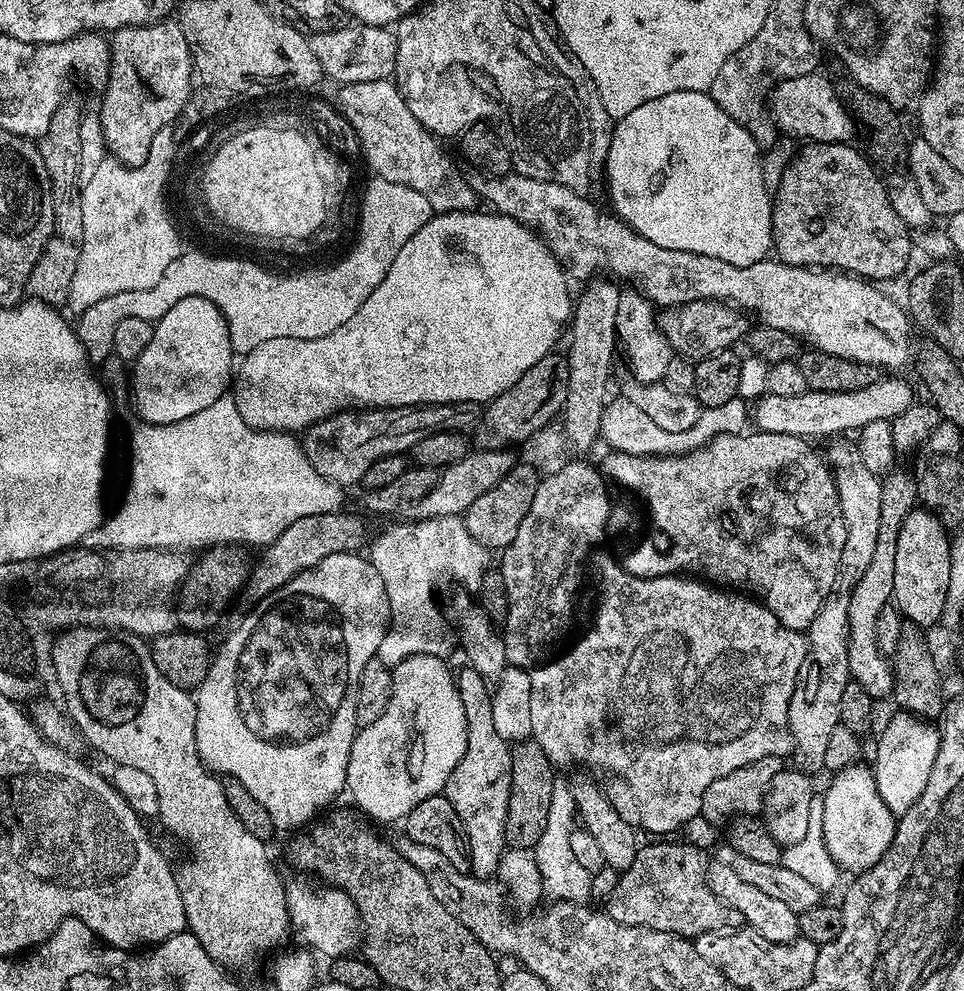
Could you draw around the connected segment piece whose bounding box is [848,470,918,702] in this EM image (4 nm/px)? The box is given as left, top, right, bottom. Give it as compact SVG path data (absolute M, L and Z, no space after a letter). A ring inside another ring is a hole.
M893 471L885 475L882 480L882 515L878 517L878 546L874 550L874 558L870 561L870 566L866 566L866 574L857 582L850 596L850 638L848 639L848 661L850 662L850 679L858 682L866 694L872 696L873 701L880 702L883 696L891 697L894 692L894 668L886 659L885 654L878 646L877 619L882 608L892 600L894 590L894 553L898 547L898 530L902 530L902 522L906 522L906 514L917 507L918 499L916 495L917 481L906 473Z

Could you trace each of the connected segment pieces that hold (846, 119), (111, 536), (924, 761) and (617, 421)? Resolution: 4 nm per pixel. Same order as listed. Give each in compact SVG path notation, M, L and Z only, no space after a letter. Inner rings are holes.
M799 76L784 80L772 89L770 115L781 133L789 132L792 136L801 136L801 141L818 144L842 144L853 139L851 136L858 131L857 121L847 104L833 98L828 84L825 84L827 77Z
M225 395L222 404L215 404L210 406L206 410L198 410L198 414L194 414L190 418L186 418L182 422L174 422L173 424L145 424L143 422L137 423L137 428L132 432L132 441L128 444L128 489L124 492L124 501L116 508L116 513L109 515L101 526L104 528L104 544L112 544L118 550L125 552L126 550L138 550L139 548L162 548L165 550L189 550L188 548L200 548L199 550L207 550L209 548L215 548L217 546L249 546L248 544L260 544L259 546L267 546L274 542L276 533L286 530L286 526L292 525L294 522L298 522L298 518L310 518L310 514L326 514L327 512L338 512L341 511L342 505L340 504L344 500L345 489L339 484L330 482L326 478L322 478L322 474L318 474L318 470L314 470L314 466L310 466L310 462L306 458L304 449L298 436L303 436L308 432L308 425L306 424L292 424L290 430L293 432L286 432L282 429L283 427L272 425L266 426L265 424L254 424L246 419L242 418L242 414L238 411L237 402L233 395ZM223 407L228 407L228 414L224 415ZM212 420L218 420L218 428L212 428ZM212 432L218 432L218 440L212 440Z
M903 710L897 713L887 722L880 734L872 769L882 800L886 802L893 815L901 816L918 800L926 788L927 779L930 778L934 762L937 761L942 734L925 719Z
M627 398L609 399L604 405L604 417L601 419L602 440L609 444L609 449L635 456L683 456L685 452L693 452L708 444L715 436L739 436L749 427L750 408L743 399L737 398L726 402L721 408L704 408L696 427L682 434L670 434L670 430L662 430L634 402Z

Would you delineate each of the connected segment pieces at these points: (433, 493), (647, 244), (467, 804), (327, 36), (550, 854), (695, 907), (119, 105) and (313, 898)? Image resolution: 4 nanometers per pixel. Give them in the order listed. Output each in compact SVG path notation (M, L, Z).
M481 448L469 451L468 456L462 458L462 462L454 462L437 475L434 490L430 490L430 494L426 494L426 498L418 498L418 502L414 502L408 507L407 515L413 521L446 518L447 516L463 517L466 509L474 506L474 501L479 496L486 494L486 490L490 490L498 482L502 482L502 478L506 478L506 474L510 474L516 467L518 460L512 455L513 453L506 448L498 450Z
M479 170L467 173L468 184L476 191L477 197L484 200L503 216L514 218L540 233L545 244L556 255L556 261L573 281L591 281L599 277L599 272L613 272L617 281L641 280L643 291L653 305L661 309L675 310L681 304L698 302L699 300L721 300L730 304L741 313L753 312L759 323L774 326L778 330L786 330L790 335L815 351L834 354L838 358L853 360L859 364L867 364L869 369L885 368L888 374L903 373L903 368L913 363L914 347L912 348L912 332L914 324L909 313L900 308L883 292L883 287L861 277L839 270L813 270L783 264L775 258L762 258L754 262L754 266L730 266L730 262L722 262L722 258L706 258L706 254L690 254L686 250L659 248L654 242L642 238L632 231L622 220L607 211L599 212L587 199L587 195L570 190L553 180L542 178L526 178L519 174L506 176L489 176Z
M467 666L461 667L461 672L455 673L456 689L458 690L458 698L462 698L462 711L466 714L466 754L462 754L462 758L458 762L458 766L454 766L454 774L450 774L450 778L446 782L442 795L450 802L450 806L454 806L454 810L458 814L458 818L462 822L462 826L466 830L466 838L468 839L468 863L470 872L473 876L482 876L492 878L500 871L500 859L505 850L504 835L506 834L506 814L508 813L508 803L510 802L510 774L512 773L512 748L509 741L502 738L502 734L498 734L498 729L494 726L494 710L492 709L492 693L490 686L480 674L473 668Z
M352 22L329 32L315 33L310 43L319 71L323 75L325 72L330 79L337 80L337 85L340 86L386 80L396 71L396 33L388 26Z
M553 783L550 794L550 815L546 818L546 830L542 830L542 838L538 838L534 849L538 858L538 871L542 873L544 896L552 902L562 900L584 902L592 895L592 873L587 872L574 859L574 853L570 850L570 834L577 820L578 813L571 787L567 783Z
M660 838L657 844L645 843L634 862L620 873L618 886L608 895L606 911L614 922L650 930L662 930L675 936L695 938L711 932L727 932L745 927L742 914L726 906L710 890L710 860L696 844L683 844L676 838Z
M175 19L157 20L155 24L130 24L126 28L115 29L110 36L112 65L108 68L108 83L102 89L104 101L98 104L101 116L102 134L105 146L115 159L123 164L136 166L136 160L144 160L150 154L152 145L148 138L132 134L130 128L136 124L136 118L148 118L148 96L156 94L154 100L162 100L162 76L174 76L174 60L178 60L178 40L186 40L179 23Z
M288 880L284 898L288 903L288 922L291 931L313 953L335 958L355 953L362 944L360 915L352 899L343 890L331 886L319 888L308 880Z

